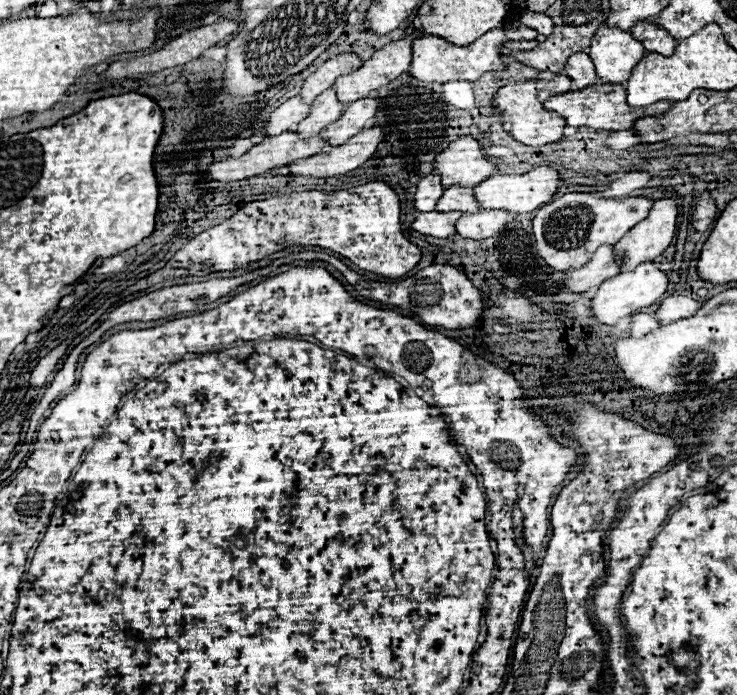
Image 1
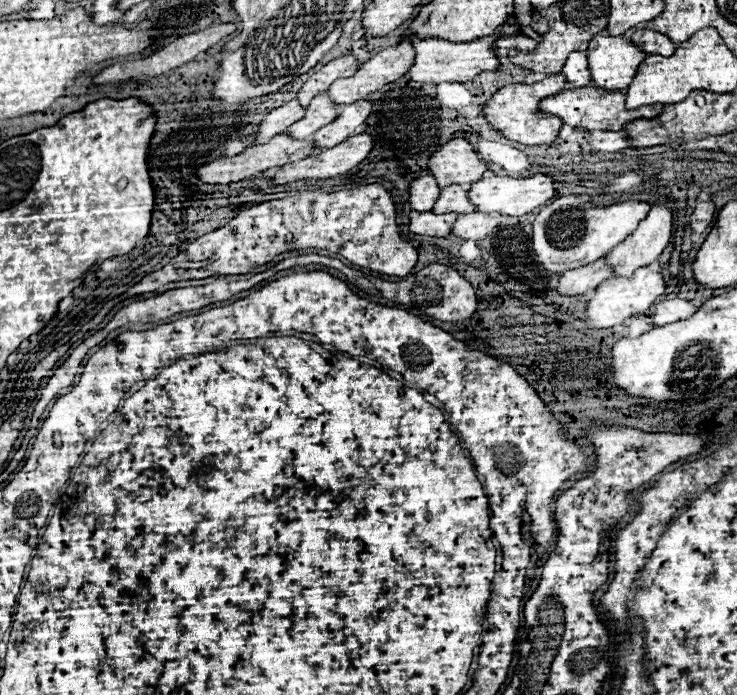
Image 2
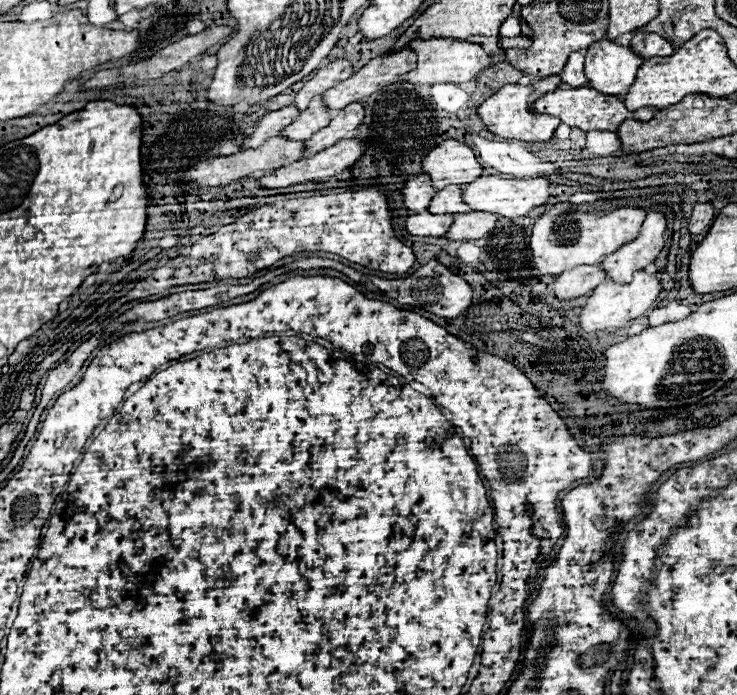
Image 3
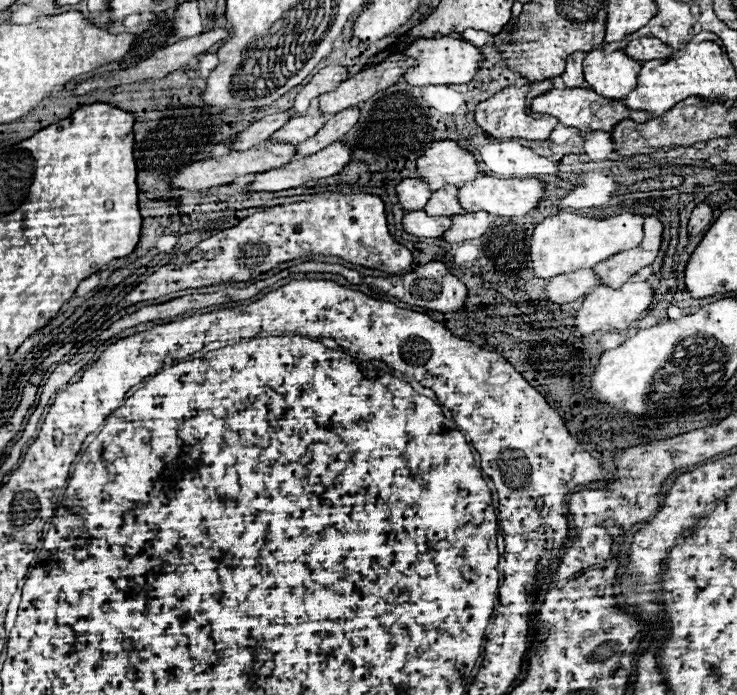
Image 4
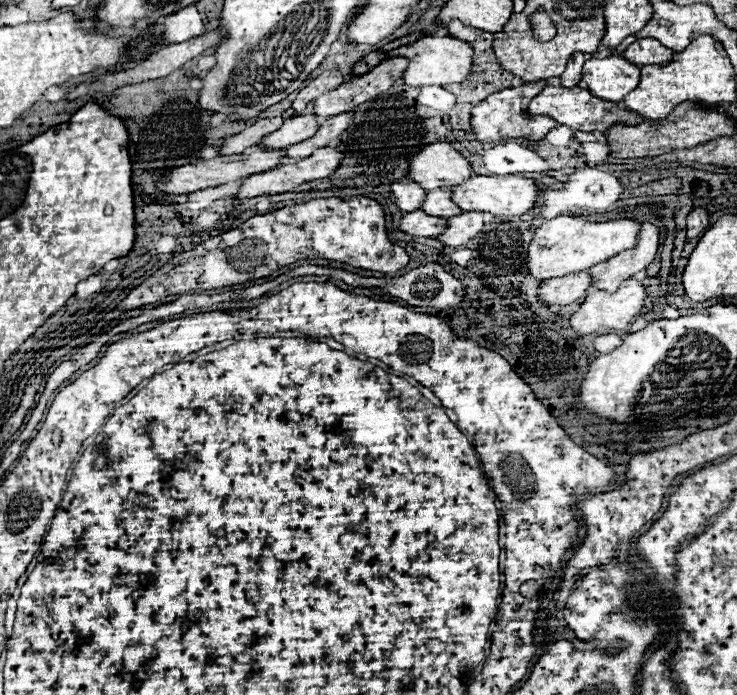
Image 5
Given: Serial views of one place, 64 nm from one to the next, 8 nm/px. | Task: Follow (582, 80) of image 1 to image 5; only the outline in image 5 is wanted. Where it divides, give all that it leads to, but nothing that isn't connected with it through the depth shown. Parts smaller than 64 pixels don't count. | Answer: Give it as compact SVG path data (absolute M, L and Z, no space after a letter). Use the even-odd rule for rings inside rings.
M576 52L576 54L570 56L568 66L566 66L566 72L560 76L562 86L566 86L566 88L578 86L578 82L582 80L582 64L584 64L584 54Z

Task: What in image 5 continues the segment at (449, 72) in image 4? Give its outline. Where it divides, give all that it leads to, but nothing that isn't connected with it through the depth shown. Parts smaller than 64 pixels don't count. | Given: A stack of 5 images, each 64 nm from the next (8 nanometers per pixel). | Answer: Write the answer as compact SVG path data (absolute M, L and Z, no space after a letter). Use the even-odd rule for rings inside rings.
M422 36L410 46L398 48L400 56L406 56L410 60L406 72L404 72L404 84L410 86L446 86L446 84L460 84L468 80L472 70L472 56L474 50L468 42L452 38L452 36Z

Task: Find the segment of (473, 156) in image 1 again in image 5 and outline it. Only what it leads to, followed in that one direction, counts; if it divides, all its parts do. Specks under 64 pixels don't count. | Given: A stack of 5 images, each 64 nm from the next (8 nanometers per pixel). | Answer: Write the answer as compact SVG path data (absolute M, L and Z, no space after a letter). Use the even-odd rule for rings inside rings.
M432 142L412 158L410 174L414 182L424 186L424 190L434 190L460 186L474 172L468 158L456 152L450 142Z

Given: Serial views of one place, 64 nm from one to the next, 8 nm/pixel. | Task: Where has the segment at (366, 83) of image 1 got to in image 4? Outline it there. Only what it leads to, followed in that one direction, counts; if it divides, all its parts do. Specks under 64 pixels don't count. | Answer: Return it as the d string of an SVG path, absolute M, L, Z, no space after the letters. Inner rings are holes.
M394 54L384 62L370 64L350 80L342 82L336 90L320 94L320 110L324 110L324 114L338 114L340 110L366 102L376 92L394 86L414 64L416 60L406 54Z

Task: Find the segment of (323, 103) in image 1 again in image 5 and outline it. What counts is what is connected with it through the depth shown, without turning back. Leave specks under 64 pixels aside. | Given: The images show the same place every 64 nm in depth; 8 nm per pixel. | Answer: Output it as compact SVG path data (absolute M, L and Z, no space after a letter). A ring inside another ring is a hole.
M314 102L308 104L306 112L300 116L294 116L290 120L284 120L284 124L280 126L280 130L276 130L276 134L270 134L268 138L264 138L264 142L260 142L264 148L288 148L292 144L298 144L302 140L308 140L316 134L316 130L320 128L318 118L314 116Z

